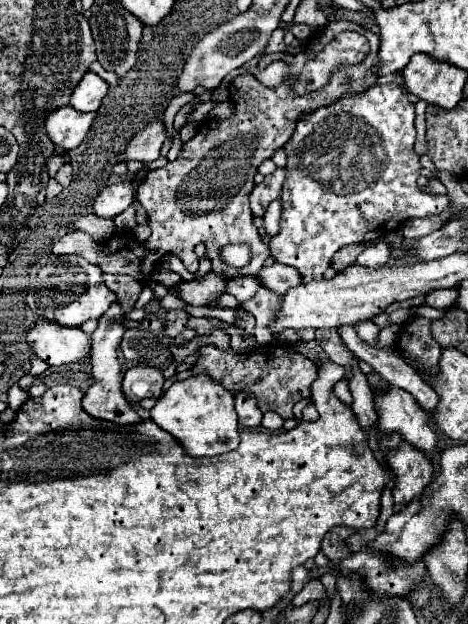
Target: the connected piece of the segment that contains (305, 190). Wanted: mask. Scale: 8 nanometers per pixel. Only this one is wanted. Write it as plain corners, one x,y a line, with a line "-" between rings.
387,83
387,85
375,85
369,91
363,91
361,95
353,95
347,99
341,99
337,103
331,103
327,107
321,107
313,113
309,113
305,119
301,119
297,123
297,129
293,133
293,137
289,139
289,143
285,145
285,153
287,153
287,175
285,175
285,183
283,183
283,215
281,215
281,229
277,233
277,237
273,237
269,241
271,247
271,255
277,263
283,265
291,265
295,267
301,277
303,283
309,281
321,281
323,273
327,271
327,267
331,265
331,257
345,245
351,243
369,243
369,241
377,241
393,231
399,229
399,225
411,217
427,217
427,215
439,215
443,211
449,209
449,199
443,199
441,195
433,197
427,193
421,193
417,187
417,179
421,175
421,161
419,155
413,151
413,143
415,143
415,105
405,97
403,89
395,83

